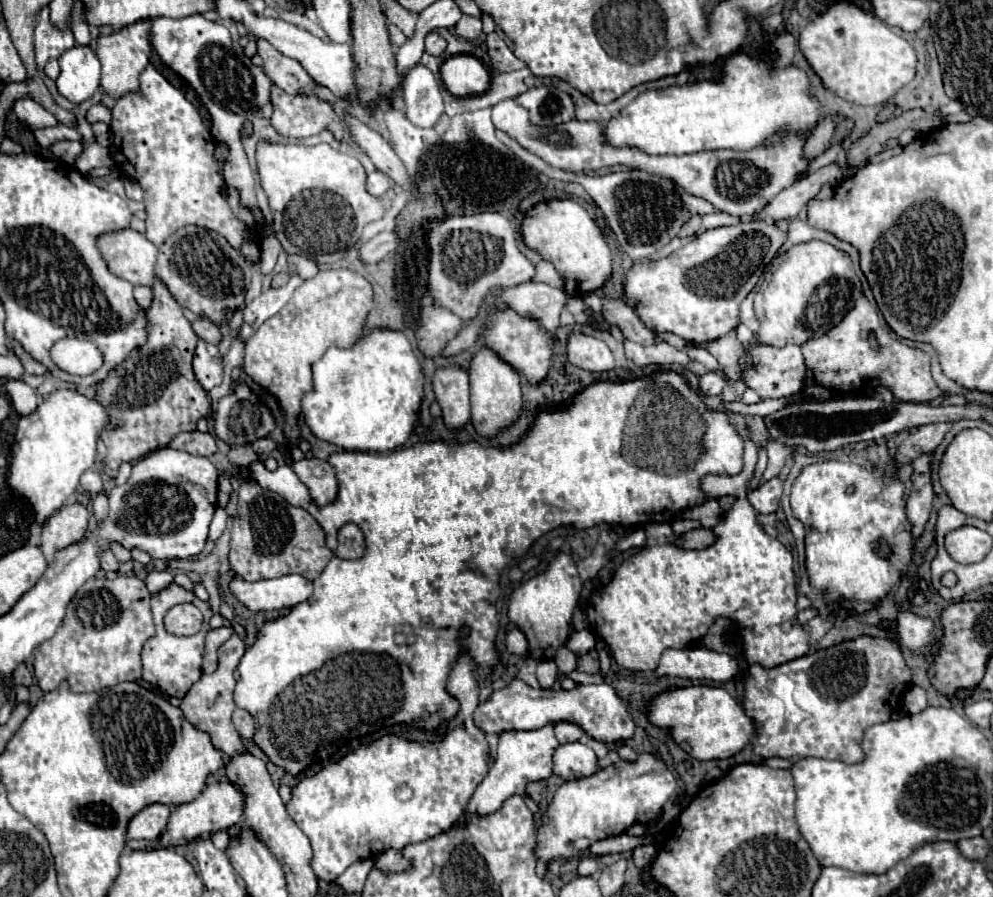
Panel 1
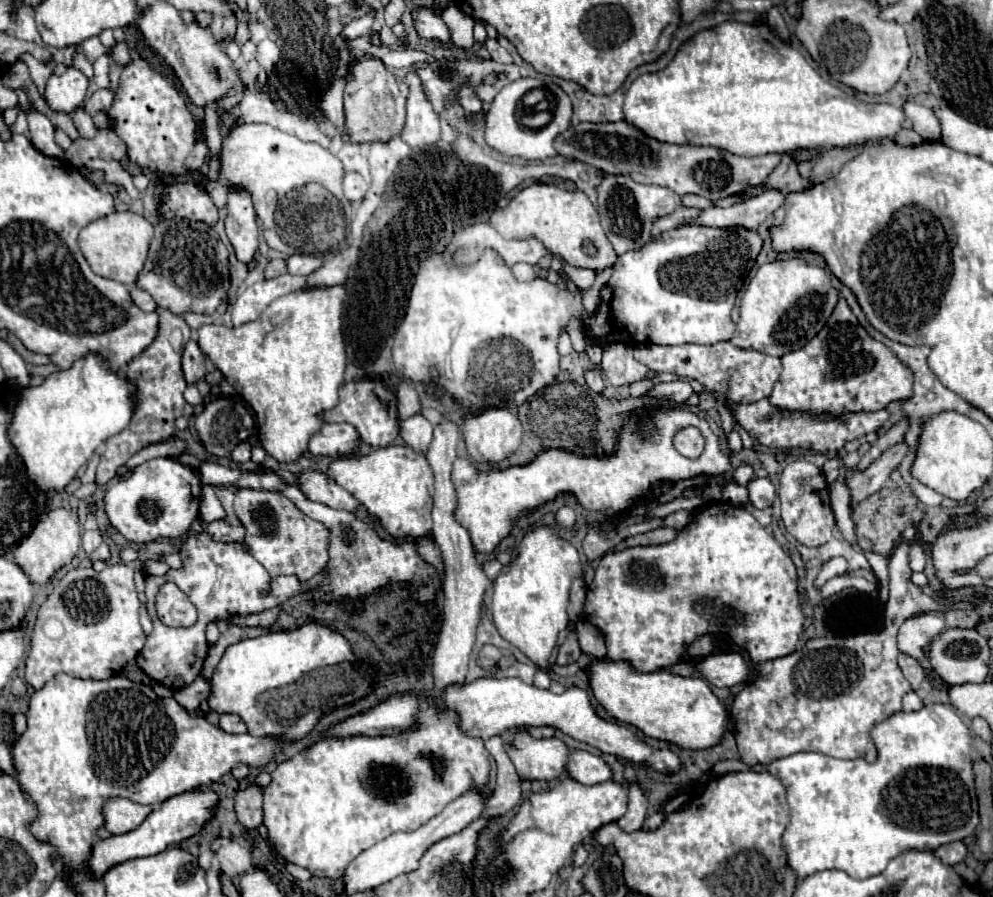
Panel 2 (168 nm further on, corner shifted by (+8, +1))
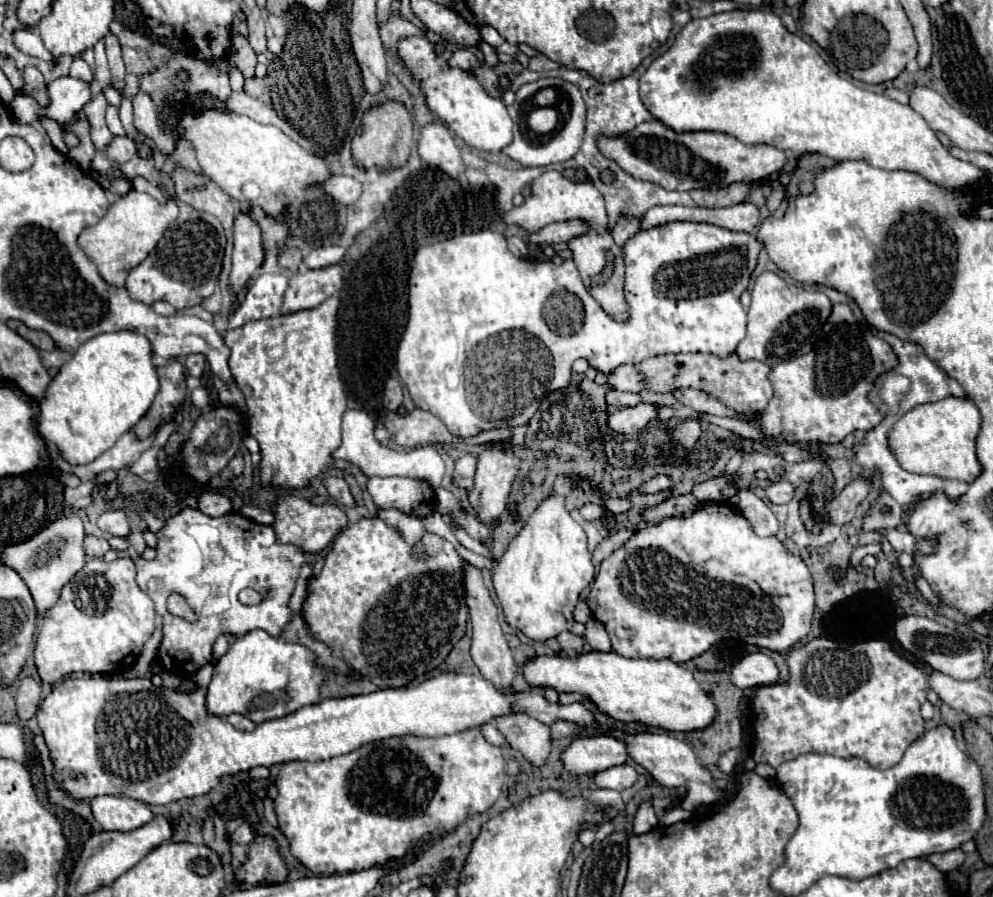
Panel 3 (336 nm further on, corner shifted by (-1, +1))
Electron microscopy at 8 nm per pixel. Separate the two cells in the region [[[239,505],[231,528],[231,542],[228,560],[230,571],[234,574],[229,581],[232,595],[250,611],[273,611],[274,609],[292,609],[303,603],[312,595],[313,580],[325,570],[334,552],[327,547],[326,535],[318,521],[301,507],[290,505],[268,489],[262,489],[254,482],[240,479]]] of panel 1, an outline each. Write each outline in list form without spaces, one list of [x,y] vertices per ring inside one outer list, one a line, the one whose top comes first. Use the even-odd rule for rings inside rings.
[[[240,479],[240,483],[239,505],[230,531],[230,571],[247,581],[297,574],[313,582],[334,556],[327,547],[321,525],[305,509],[290,505],[277,493],[262,489],[254,482]]]
[[[297,574],[283,575],[283,577],[274,579],[260,579],[259,581],[247,581],[240,575],[234,575],[228,586],[236,601],[250,611],[292,609],[298,603],[307,601],[314,590],[313,582],[307,581],[305,577]]]

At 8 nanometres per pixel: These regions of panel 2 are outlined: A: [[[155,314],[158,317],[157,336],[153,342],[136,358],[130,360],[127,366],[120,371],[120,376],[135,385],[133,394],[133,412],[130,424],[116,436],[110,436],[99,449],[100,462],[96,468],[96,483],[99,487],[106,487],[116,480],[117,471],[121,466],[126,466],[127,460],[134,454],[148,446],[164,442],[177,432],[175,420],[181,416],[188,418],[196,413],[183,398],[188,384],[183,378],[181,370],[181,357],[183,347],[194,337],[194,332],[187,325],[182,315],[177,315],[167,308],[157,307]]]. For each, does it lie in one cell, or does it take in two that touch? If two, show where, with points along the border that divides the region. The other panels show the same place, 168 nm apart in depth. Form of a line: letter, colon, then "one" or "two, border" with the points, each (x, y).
A: one

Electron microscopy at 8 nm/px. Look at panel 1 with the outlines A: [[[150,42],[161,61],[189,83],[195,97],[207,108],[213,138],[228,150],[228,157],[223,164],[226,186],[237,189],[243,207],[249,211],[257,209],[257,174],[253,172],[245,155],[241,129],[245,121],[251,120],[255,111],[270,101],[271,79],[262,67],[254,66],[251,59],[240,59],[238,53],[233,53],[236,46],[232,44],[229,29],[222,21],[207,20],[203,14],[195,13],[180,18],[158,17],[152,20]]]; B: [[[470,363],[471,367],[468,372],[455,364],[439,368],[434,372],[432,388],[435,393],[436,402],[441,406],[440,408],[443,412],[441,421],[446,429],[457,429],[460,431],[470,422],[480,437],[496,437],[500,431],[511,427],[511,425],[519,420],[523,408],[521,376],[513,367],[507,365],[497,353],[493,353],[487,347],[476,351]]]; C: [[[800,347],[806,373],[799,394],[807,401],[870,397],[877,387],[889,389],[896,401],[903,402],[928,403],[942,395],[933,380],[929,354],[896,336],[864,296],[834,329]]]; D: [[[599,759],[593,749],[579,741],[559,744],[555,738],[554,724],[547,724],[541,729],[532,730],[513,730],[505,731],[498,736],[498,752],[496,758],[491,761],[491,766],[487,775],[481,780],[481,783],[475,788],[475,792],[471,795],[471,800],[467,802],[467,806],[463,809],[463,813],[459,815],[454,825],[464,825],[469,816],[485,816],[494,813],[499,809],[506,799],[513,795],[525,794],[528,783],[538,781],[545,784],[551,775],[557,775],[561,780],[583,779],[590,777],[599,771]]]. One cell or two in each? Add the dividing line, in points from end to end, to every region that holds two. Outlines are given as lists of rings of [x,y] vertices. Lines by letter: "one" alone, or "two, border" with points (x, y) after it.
A: one
B: two, border (468, 372), (469, 397), (470, 421)
C: one
D: two, border (559, 744), (552, 755), (553, 774)

